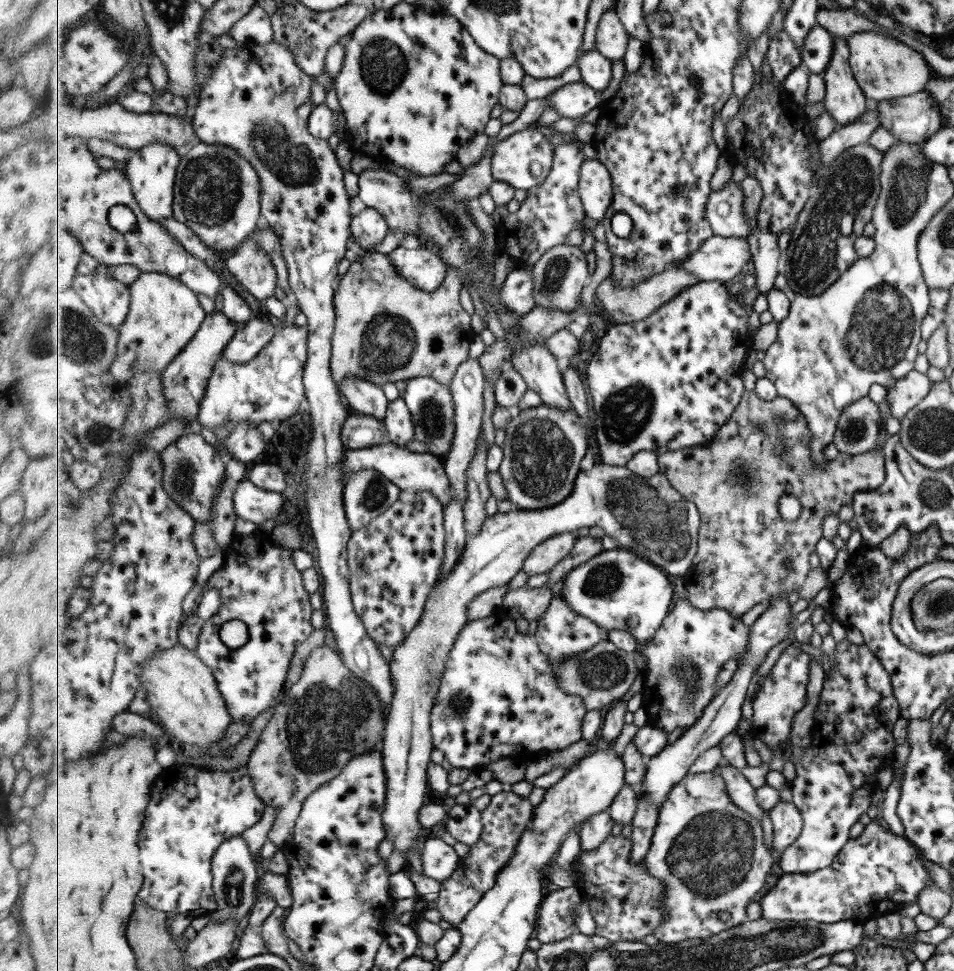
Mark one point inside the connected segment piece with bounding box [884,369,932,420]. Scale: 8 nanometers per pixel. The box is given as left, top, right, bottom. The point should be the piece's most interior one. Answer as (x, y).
(901, 396)

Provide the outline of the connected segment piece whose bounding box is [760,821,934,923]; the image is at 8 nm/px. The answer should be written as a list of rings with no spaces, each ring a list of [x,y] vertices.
[[[870,821],[863,827],[862,832],[842,847],[837,858],[829,867],[822,868],[812,873],[787,873],[784,872],[775,886],[761,899],[762,918],[781,922],[782,920],[802,921],[815,920],[815,922],[832,923],[838,920],[852,920],[862,923],[868,918],[897,912],[903,904],[915,902],[916,894],[923,887],[930,887],[932,880],[922,865],[924,858],[909,840],[896,837],[889,832],[883,823]]]

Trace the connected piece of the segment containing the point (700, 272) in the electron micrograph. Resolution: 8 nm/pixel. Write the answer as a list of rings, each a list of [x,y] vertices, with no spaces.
[[[713,235],[693,255],[675,263],[673,268],[684,268],[703,282],[729,281],[743,273],[743,266],[752,261],[748,239]]]

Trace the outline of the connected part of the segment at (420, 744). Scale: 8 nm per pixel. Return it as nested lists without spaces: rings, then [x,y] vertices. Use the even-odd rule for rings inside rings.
[[[599,464],[593,466],[593,468],[590,470],[582,470],[580,473],[578,473],[578,480],[575,483],[574,491],[557,506],[543,510],[516,509],[506,514],[499,514],[497,512],[490,517],[487,516],[485,523],[483,523],[483,529],[481,529],[481,535],[477,535],[475,537],[471,537],[471,535],[467,536],[467,544],[465,546],[465,551],[463,551],[463,555],[461,555],[461,561],[459,561],[459,564],[457,564],[451,573],[445,573],[445,575],[441,574],[441,576],[439,576],[439,582],[437,585],[435,585],[434,592],[431,593],[430,598],[427,601],[426,611],[423,613],[422,619],[419,621],[419,624],[417,624],[417,626],[407,635],[407,638],[403,641],[403,643],[401,645],[397,645],[397,647],[393,649],[393,657],[391,657],[391,661],[389,661],[395,685],[395,692],[392,708],[389,710],[388,718],[386,720],[386,732],[384,746],[382,749],[384,758],[383,762],[386,765],[387,775],[387,802],[383,815],[383,822],[385,830],[387,831],[387,837],[393,839],[393,849],[401,850],[401,852],[404,853],[405,860],[405,854],[407,854],[407,852],[409,852],[409,848],[413,846],[413,842],[415,842],[415,838],[417,838],[419,830],[425,832],[425,828],[422,826],[421,820],[419,820],[419,815],[422,810],[422,806],[425,805],[427,790],[429,790],[429,788],[427,788],[427,766],[431,764],[431,752],[433,752],[433,748],[436,747],[434,745],[434,737],[432,736],[432,708],[434,707],[437,693],[440,691],[442,674],[446,670],[447,660],[450,659],[450,654],[455,644],[457,644],[456,640],[461,634],[462,628],[465,627],[470,621],[469,606],[471,602],[486,591],[490,591],[491,588],[508,585],[509,582],[513,580],[513,576],[517,576],[517,574],[523,570],[522,568],[530,558],[531,552],[534,552],[535,548],[538,548],[542,543],[546,543],[547,540],[554,539],[555,536],[563,535],[567,532],[574,533],[579,530],[579,528],[589,529],[593,526],[603,529],[606,536],[617,540],[625,550],[630,550],[635,554],[638,554],[639,557],[642,557],[643,559],[658,565],[663,570],[666,570],[667,574],[670,574],[672,578],[680,577],[684,579],[684,577],[691,571],[691,567],[693,566],[696,555],[698,554],[698,539],[701,524],[701,514],[699,513],[698,506],[695,503],[692,503],[688,498],[685,498],[685,496],[683,496],[683,494],[681,494],[681,492],[679,492],[679,490],[673,486],[673,483],[667,478],[666,474],[659,472],[651,478],[647,478],[641,475],[635,476],[634,472],[629,470],[629,467],[626,466]]]

